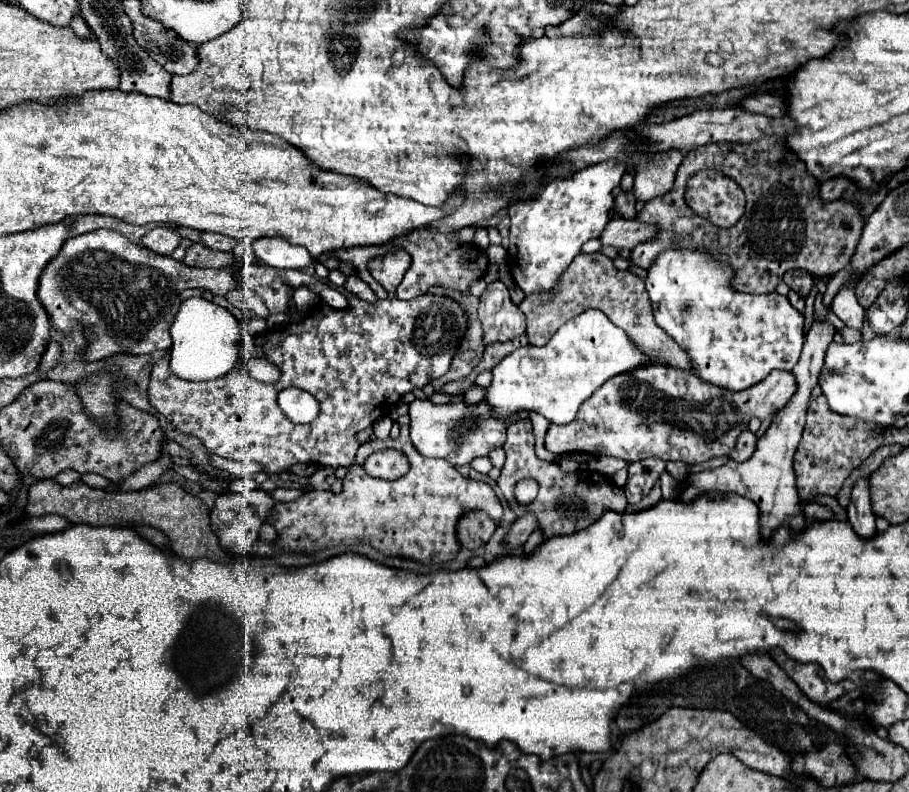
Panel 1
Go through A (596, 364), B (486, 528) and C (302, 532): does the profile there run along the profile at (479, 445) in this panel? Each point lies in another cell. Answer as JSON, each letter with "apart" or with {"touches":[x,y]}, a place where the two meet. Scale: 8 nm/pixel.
{"A":{"touches":[498,417]},"B":"apart","C":{"touches":[427,456]}}

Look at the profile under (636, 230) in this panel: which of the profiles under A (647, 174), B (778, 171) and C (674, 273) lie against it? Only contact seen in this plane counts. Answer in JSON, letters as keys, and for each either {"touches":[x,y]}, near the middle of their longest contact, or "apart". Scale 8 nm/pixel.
{"A":"apart","B":{"touches":[646,223]},"C":"apart"}

